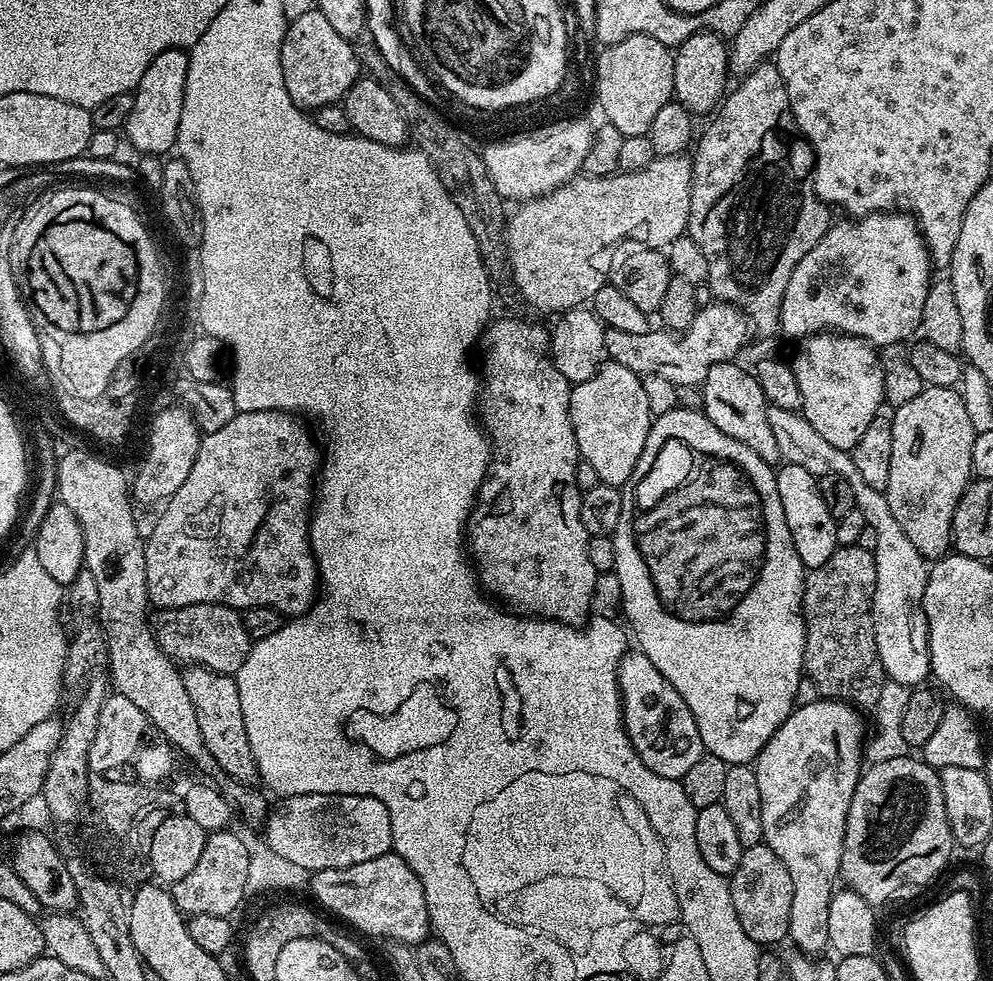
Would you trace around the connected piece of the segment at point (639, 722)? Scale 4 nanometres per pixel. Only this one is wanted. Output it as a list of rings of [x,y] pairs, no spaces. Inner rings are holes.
[[[639,650],[625,652],[618,670],[618,682],[620,703],[624,709],[624,729],[638,758],[642,758],[642,762],[646,762],[654,774],[662,774],[662,778],[670,778],[674,782],[683,781],[686,770],[690,770],[690,766],[694,766],[694,762],[698,762],[698,758],[706,752],[694,722],[694,714],[690,714],[690,706],[686,706],[682,694],[678,694],[678,690],[666,682],[658,666],[654,666],[654,662],[650,662],[650,658],[646,658],[646,654]]]

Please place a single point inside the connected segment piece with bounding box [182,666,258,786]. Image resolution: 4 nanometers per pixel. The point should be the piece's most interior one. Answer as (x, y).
(215, 695)

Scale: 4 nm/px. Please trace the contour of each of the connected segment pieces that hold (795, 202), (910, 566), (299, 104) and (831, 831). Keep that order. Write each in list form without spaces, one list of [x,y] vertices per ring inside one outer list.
[[[775,63],[758,65],[737,84],[740,85],[725,95],[718,111],[711,117],[712,125],[701,136],[699,133],[695,141],[696,156],[691,157],[690,218],[686,232],[694,242],[698,242],[702,254],[706,254],[706,288],[716,295],[713,297],[725,304],[736,305],[748,317],[755,335],[757,332],[760,336],[775,337],[780,331],[780,307],[786,286],[790,286],[790,274],[794,274],[794,266],[798,266],[798,262],[818,246],[834,217],[829,205],[818,198],[813,186],[812,146],[796,127],[790,98]]]
[[[769,405],[767,418],[770,430],[777,440],[781,459],[788,464],[805,467],[817,476],[828,473],[840,474],[846,478],[854,493],[856,508],[861,509],[868,526],[876,530],[877,541],[873,552],[875,558],[875,592],[872,599],[872,621],[874,622],[877,650],[885,677],[907,688],[925,683],[931,675],[929,662],[929,630],[923,606],[929,565],[926,558],[915,549],[910,538],[903,533],[902,526],[894,519],[884,493],[875,490],[863,481],[849,452],[838,450],[810,426],[803,416],[781,407]]]
[[[318,10],[302,14],[302,18],[294,18],[284,29],[280,61],[286,94],[290,94],[297,108],[305,110],[340,104],[350,86],[354,86],[354,82],[362,76],[362,65],[356,57],[353,41],[336,33],[326,14]]]
[[[819,698],[814,702],[810,702],[809,705],[797,706],[792,709],[791,714],[786,718],[786,722],[782,722],[782,726],[778,726],[774,738],[770,738],[770,742],[766,742],[766,746],[762,746],[762,750],[756,755],[754,761],[756,777],[758,778],[758,794],[762,794],[762,834],[764,835],[762,842],[766,846],[770,846],[770,850],[774,850],[774,854],[778,854],[778,858],[782,858],[783,864],[786,865],[786,870],[790,870],[790,882],[794,882],[794,902],[790,906],[788,940],[791,943],[796,943],[795,947],[805,954],[820,954],[823,953],[820,951],[825,951],[828,948],[826,918],[830,918],[830,898],[832,893],[837,891],[838,888],[842,846],[846,838],[846,818],[850,810],[850,798],[854,798],[854,790],[858,786],[862,771],[862,753],[865,746],[866,726],[864,728],[864,720],[860,716],[863,715],[857,709],[842,700]]]

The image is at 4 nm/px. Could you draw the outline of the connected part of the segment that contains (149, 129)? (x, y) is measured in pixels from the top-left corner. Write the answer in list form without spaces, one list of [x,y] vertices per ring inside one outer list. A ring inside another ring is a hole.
[[[183,48],[162,50],[154,62],[142,74],[140,84],[134,90],[134,106],[130,110],[130,118],[126,118],[122,132],[137,148],[137,153],[165,154],[173,151],[178,122],[182,118],[182,102],[186,90],[186,74],[188,73],[188,52]]]

